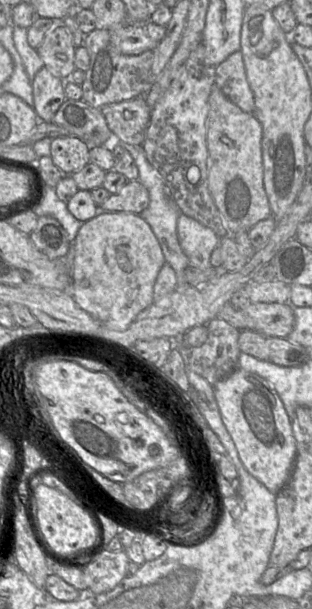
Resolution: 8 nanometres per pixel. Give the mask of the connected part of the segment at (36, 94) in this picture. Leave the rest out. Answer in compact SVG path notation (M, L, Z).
M43 67L36 73L31 84L36 114L45 122L53 122L56 112L67 99L64 92L65 81Z

